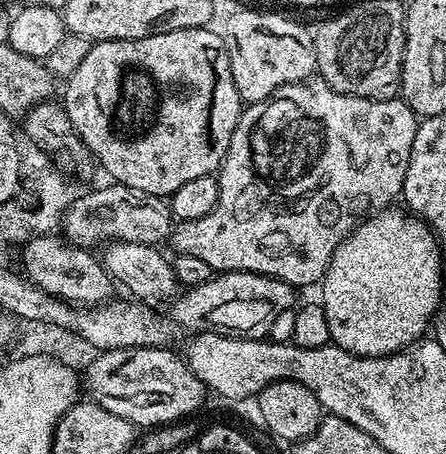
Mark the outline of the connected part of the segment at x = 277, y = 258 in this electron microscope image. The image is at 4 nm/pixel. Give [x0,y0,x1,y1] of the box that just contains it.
[169,79,420,287]

